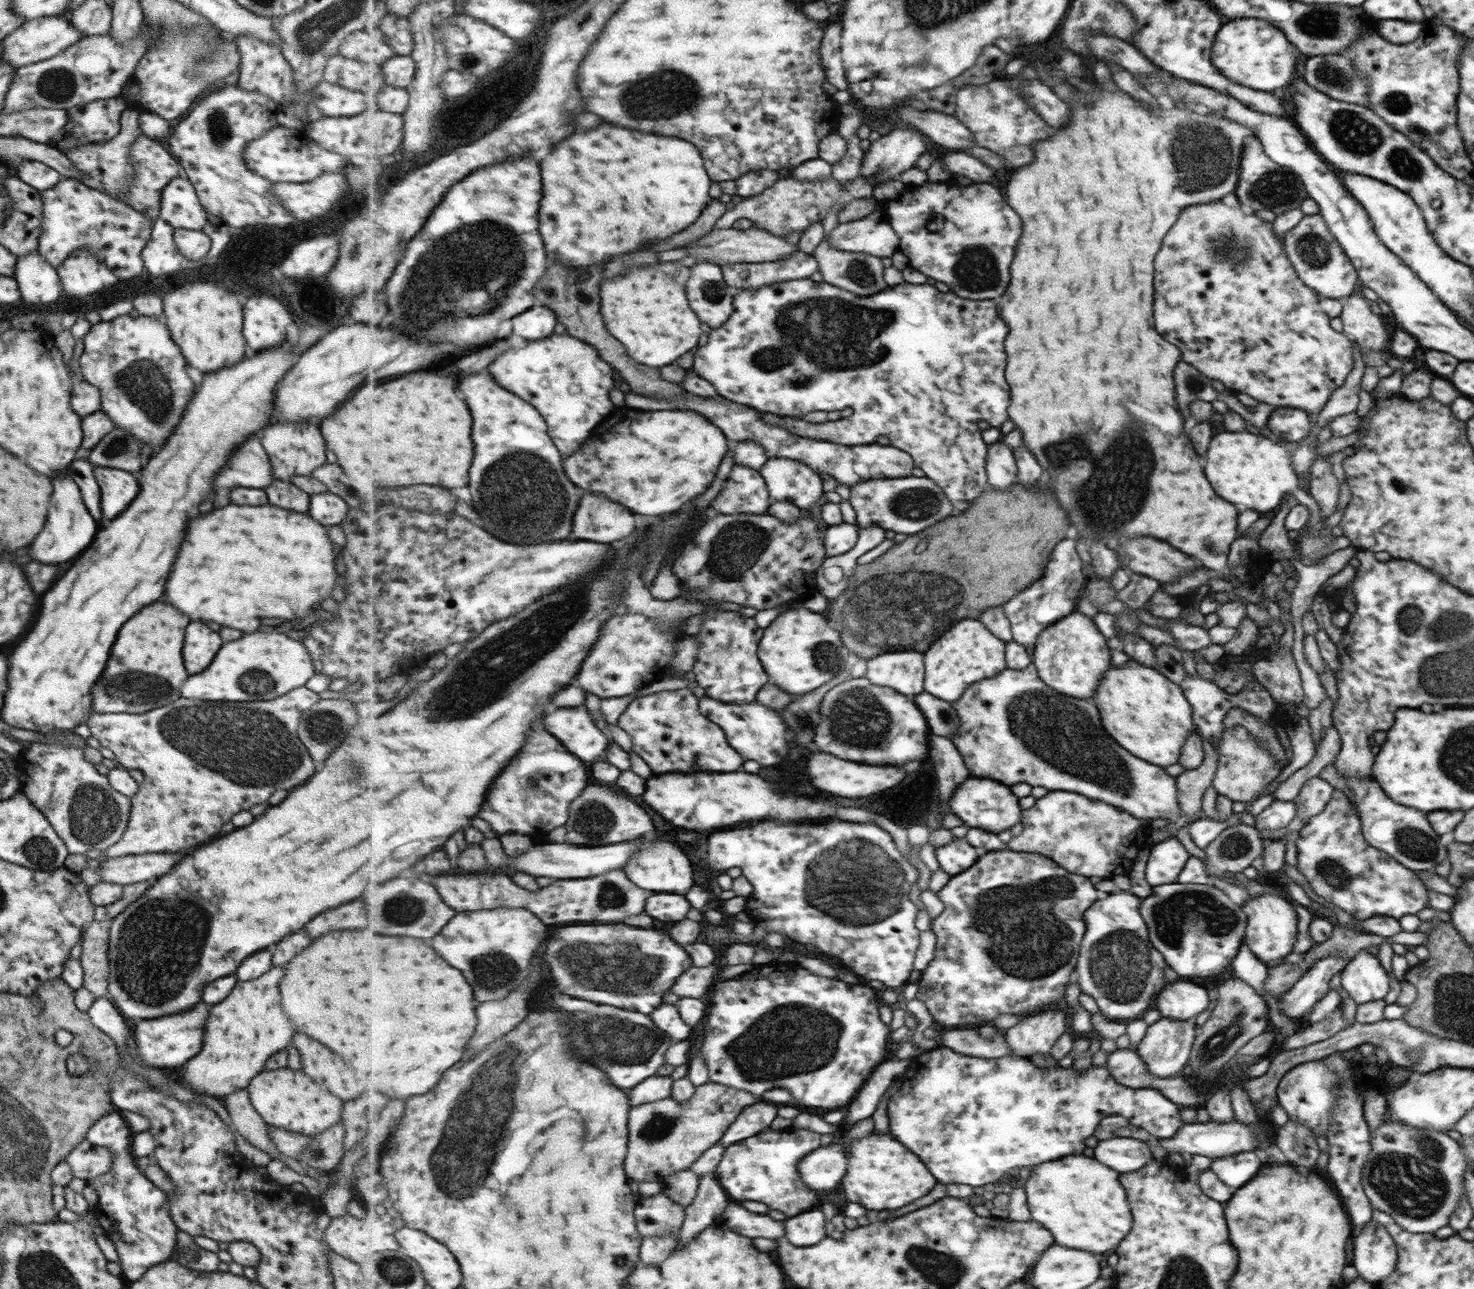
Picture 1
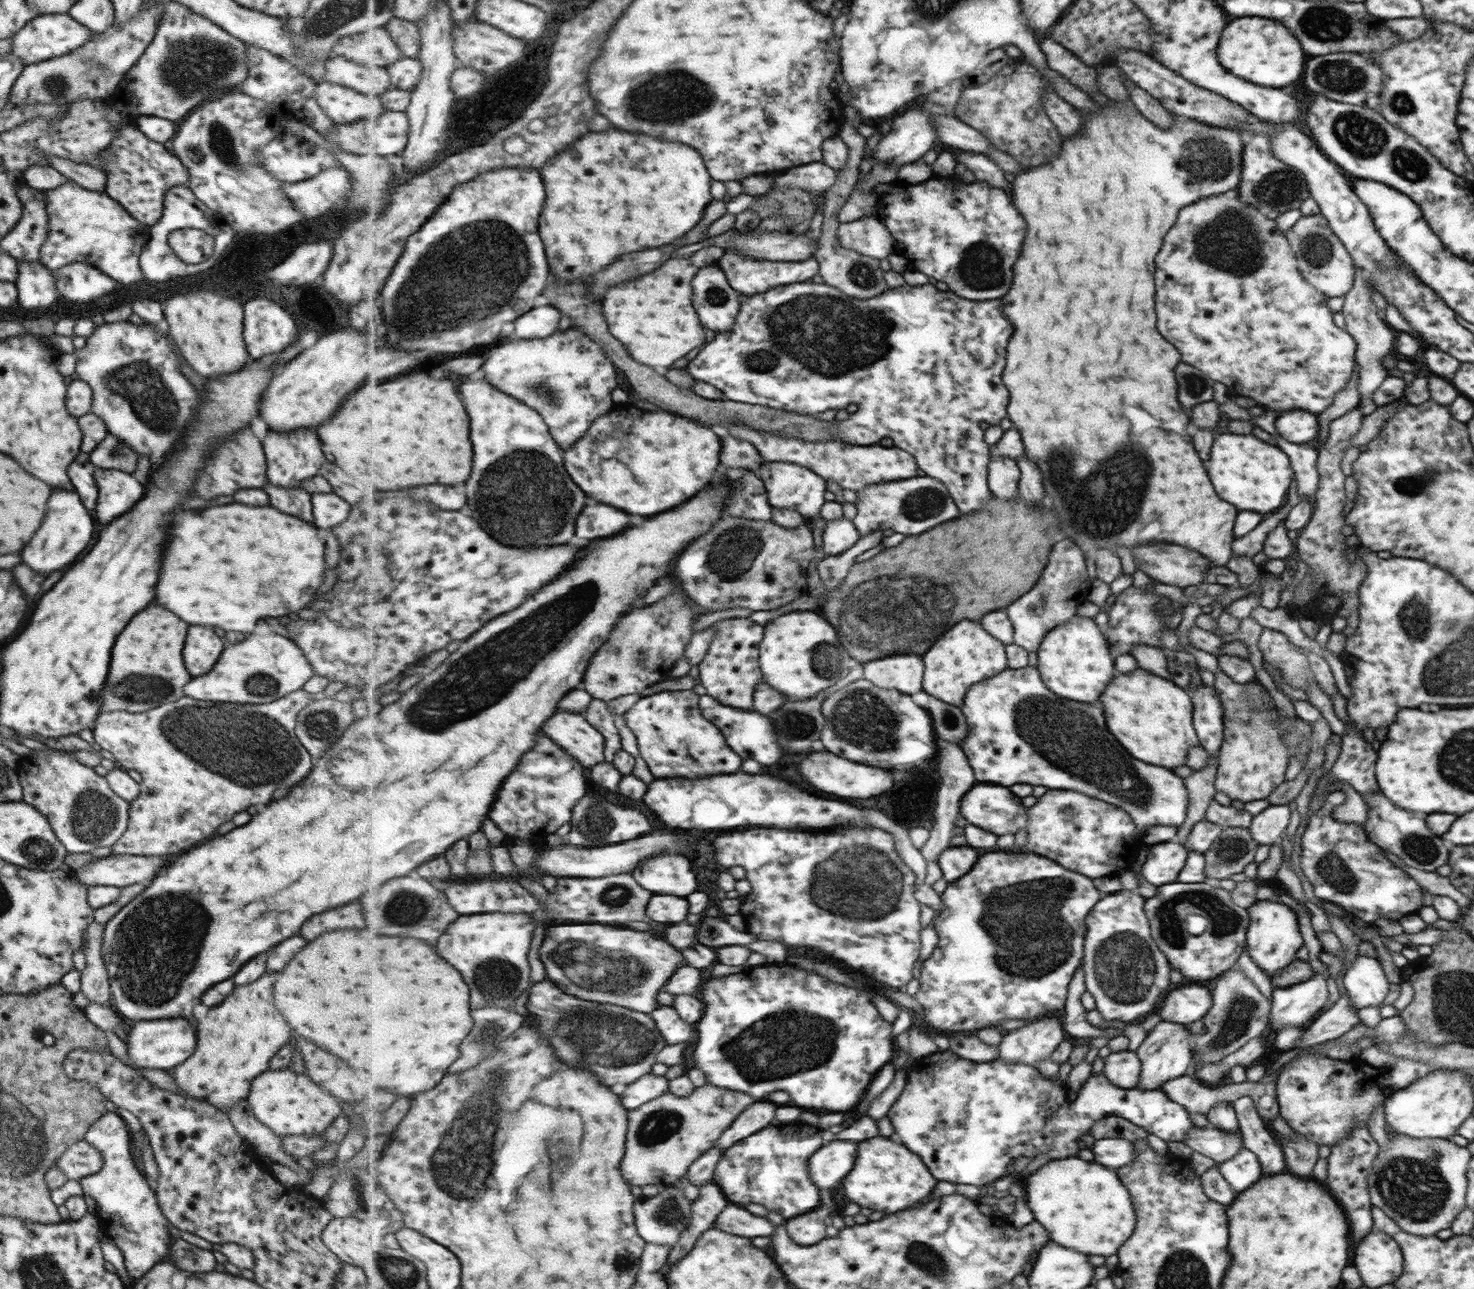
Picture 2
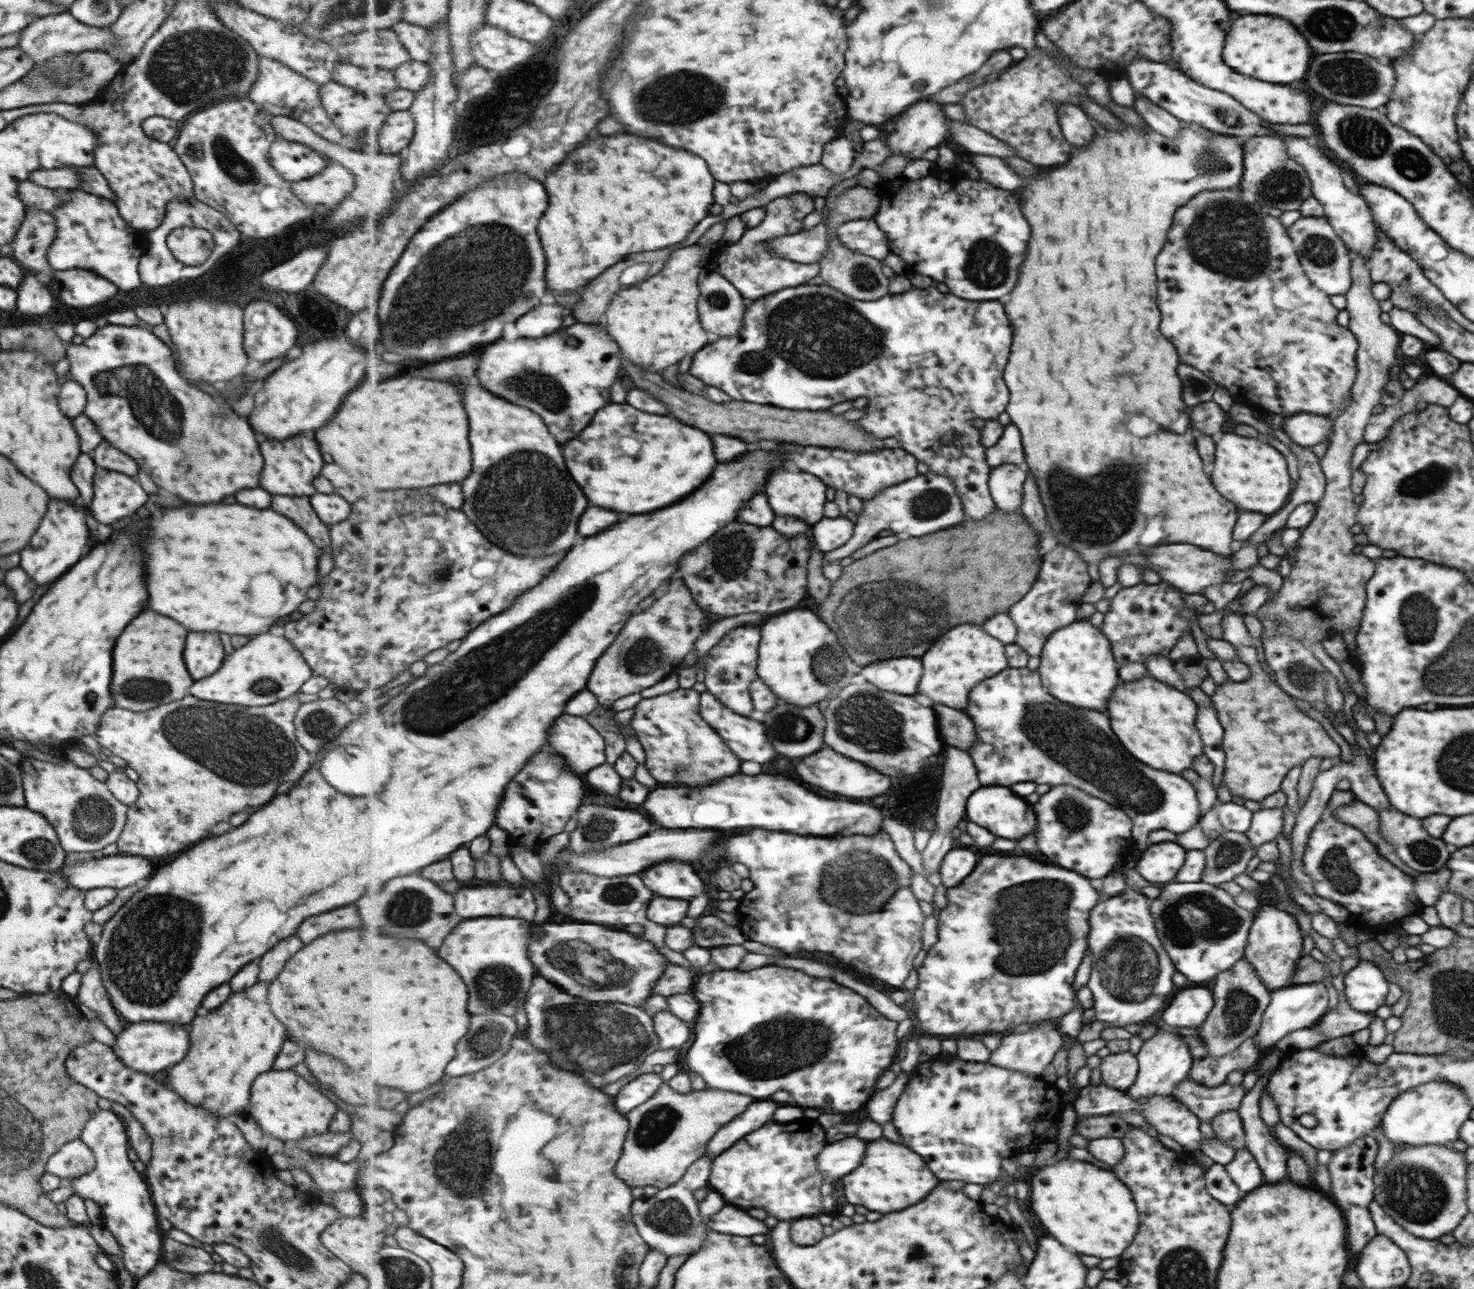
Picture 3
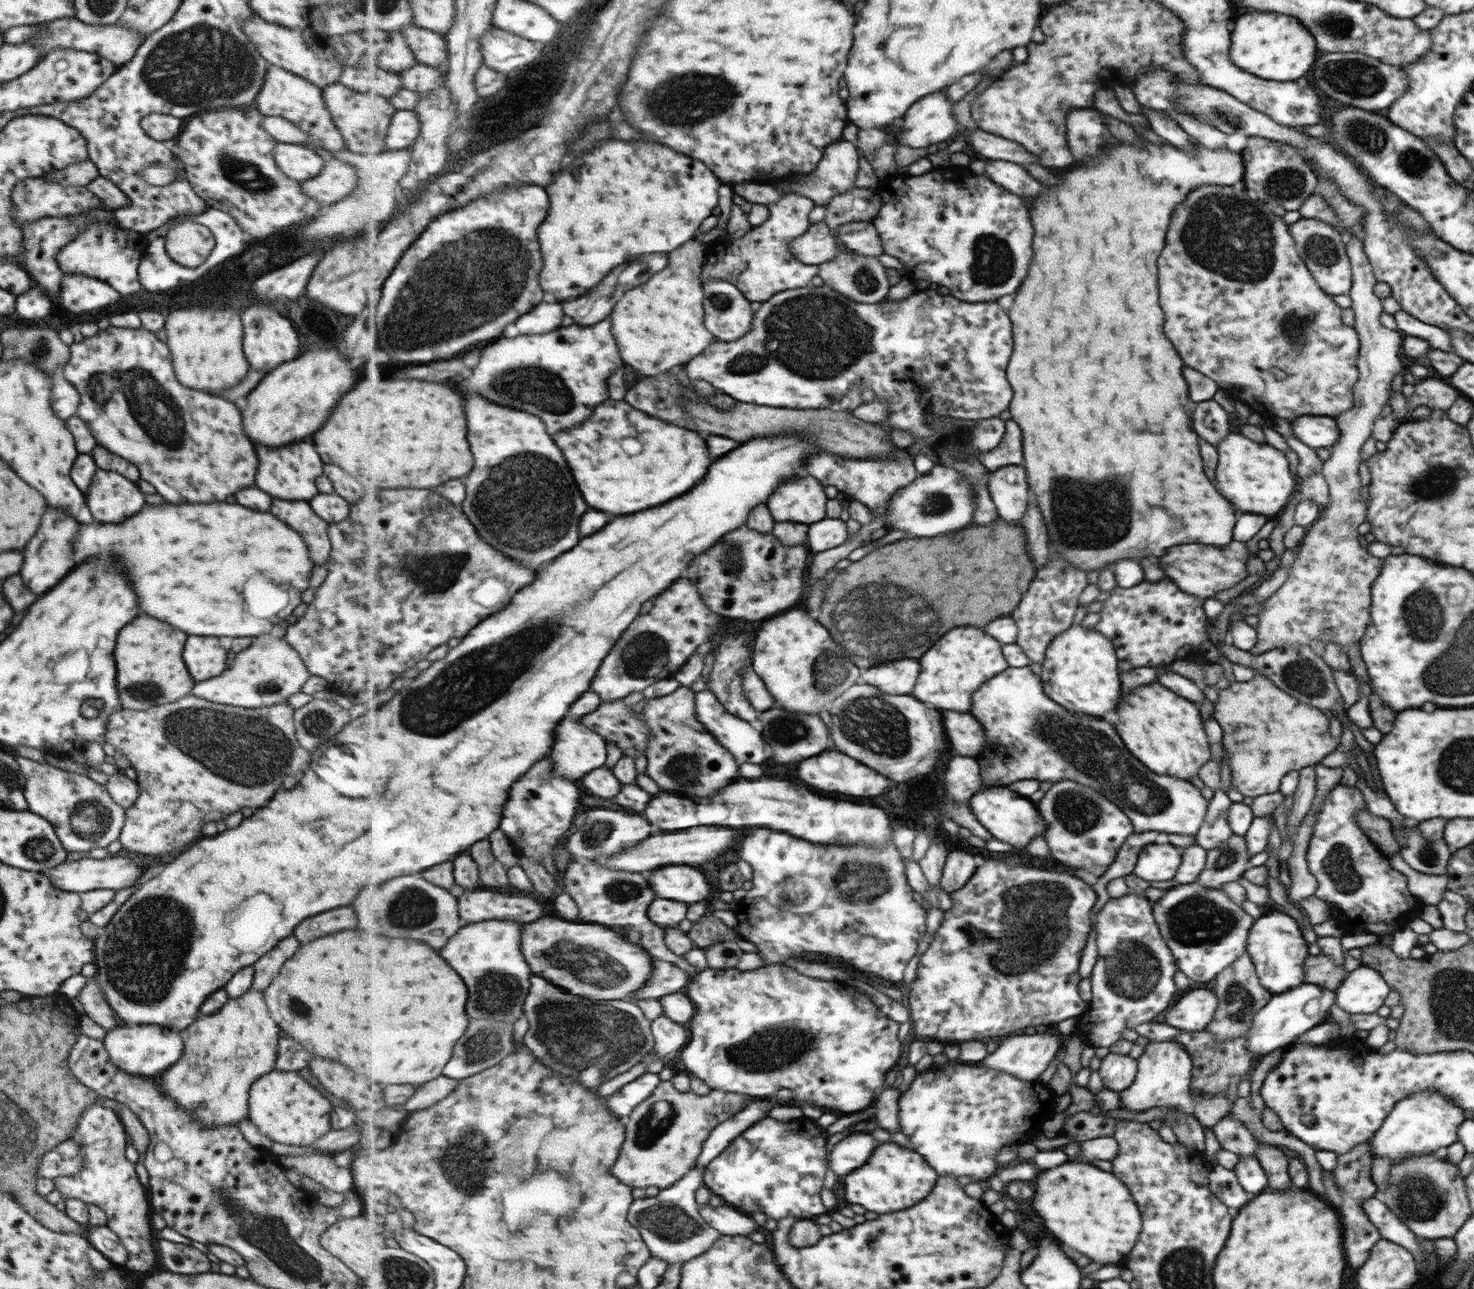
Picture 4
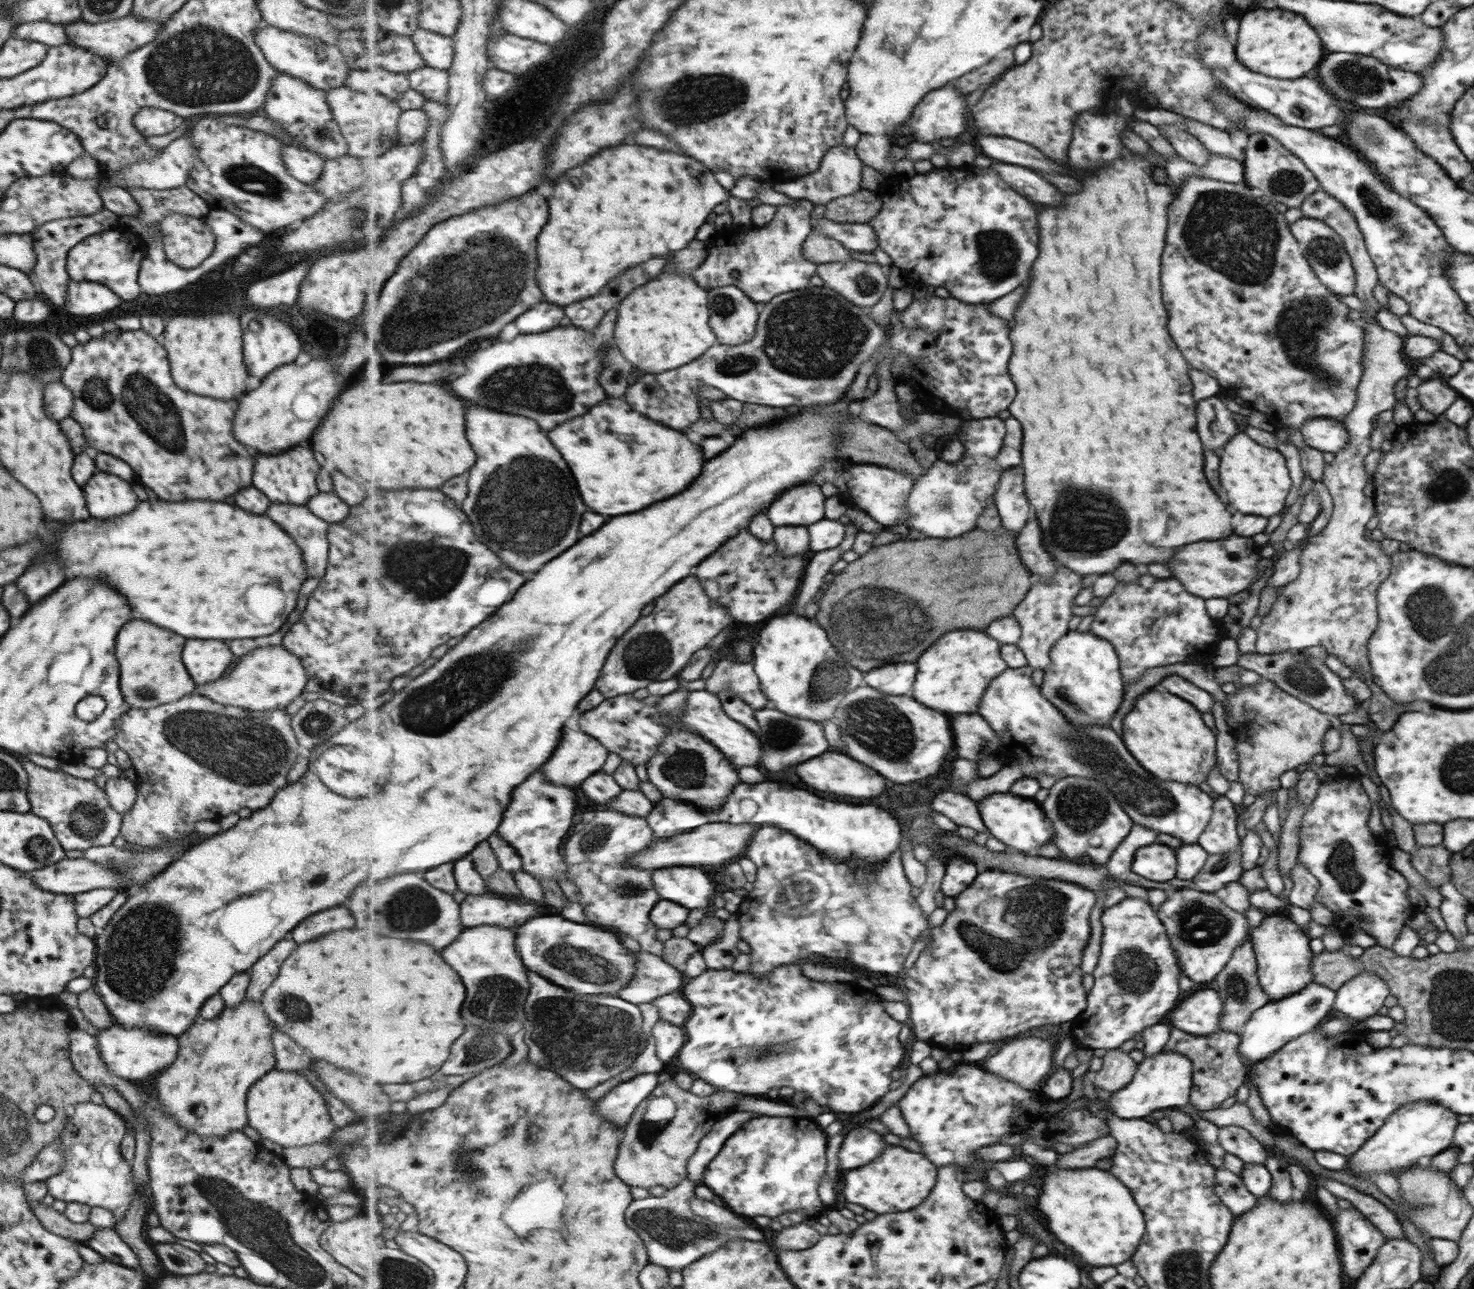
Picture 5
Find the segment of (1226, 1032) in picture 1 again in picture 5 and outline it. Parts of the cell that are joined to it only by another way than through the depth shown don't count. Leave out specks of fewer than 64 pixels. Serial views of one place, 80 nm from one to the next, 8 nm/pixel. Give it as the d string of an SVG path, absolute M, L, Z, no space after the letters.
M1247 938L1242 946L1239 946L1234 951L1225 969L1217 976L1214 991L1218 994L1219 1000L1221 1000L1218 1028L1221 1031L1229 1031L1230 1033L1241 1030L1254 1010L1261 1008L1270 1001L1258 983L1257 960L1253 949L1253 941L1250 938Z

